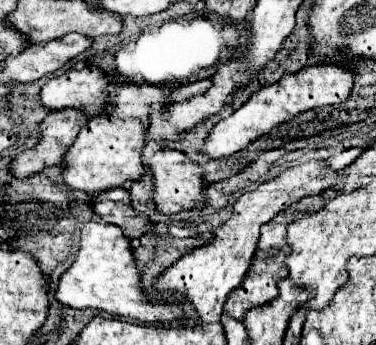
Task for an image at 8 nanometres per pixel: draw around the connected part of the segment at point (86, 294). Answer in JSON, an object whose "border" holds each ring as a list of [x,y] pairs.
{"border":[[[88,221],[82,225],[80,247],[76,251],[72,265],[60,275],[60,283],[54,297],[62,305],[72,307],[72,309],[92,307],[92,309],[102,309],[114,315],[140,319],[146,323],[174,321],[174,319],[184,317],[184,311],[180,305],[152,307],[150,303],[146,303],[146,295],[140,291],[138,275],[140,273],[134,265],[130,241],[122,235],[122,229],[118,225],[110,225],[102,221]]]}

